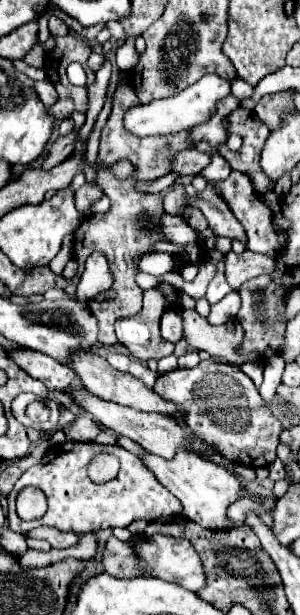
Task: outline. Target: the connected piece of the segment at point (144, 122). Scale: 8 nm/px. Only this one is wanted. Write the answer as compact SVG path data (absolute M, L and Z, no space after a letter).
M210 73L210 75L204 75L198 83L190 85L188 89L184 89L182 93L174 95L174 97L158 99L158 101L152 101L148 105L140 105L140 107L132 107L126 113L124 125L126 125L126 129L130 133L136 133L140 137L160 135L160 133L176 133L180 129L192 129L192 127L200 125L202 121L210 119L210 115L214 113L216 101L224 99L228 93L230 93L230 83L224 81L216 73Z

